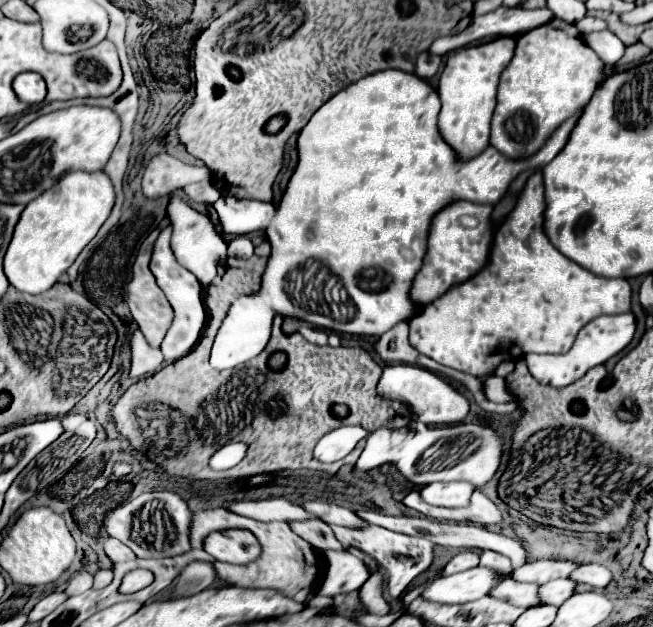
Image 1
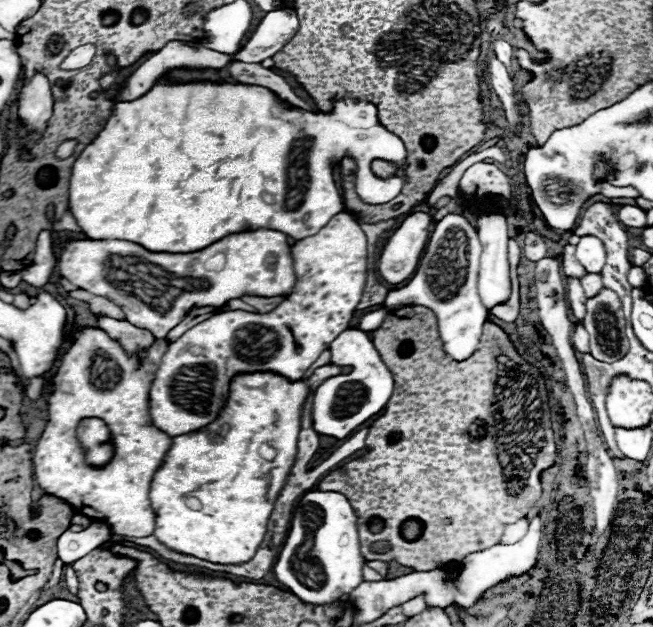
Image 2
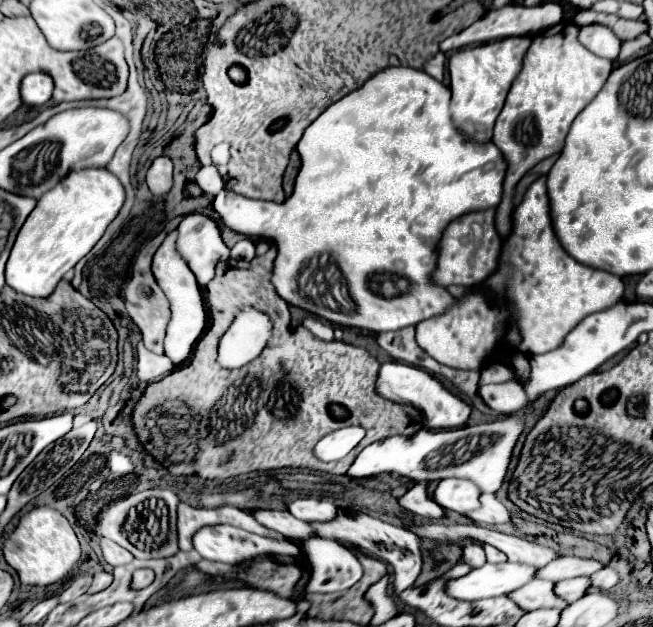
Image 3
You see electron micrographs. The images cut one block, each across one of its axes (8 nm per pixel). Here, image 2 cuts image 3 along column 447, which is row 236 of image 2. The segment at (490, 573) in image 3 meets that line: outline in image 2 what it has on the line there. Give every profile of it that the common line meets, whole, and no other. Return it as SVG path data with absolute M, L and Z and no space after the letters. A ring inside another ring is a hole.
M582 236L580 244L576 246L576 258L580 260L580 264L584 264L586 272L600 274L606 264L604 244L600 244L600 240L594 236Z

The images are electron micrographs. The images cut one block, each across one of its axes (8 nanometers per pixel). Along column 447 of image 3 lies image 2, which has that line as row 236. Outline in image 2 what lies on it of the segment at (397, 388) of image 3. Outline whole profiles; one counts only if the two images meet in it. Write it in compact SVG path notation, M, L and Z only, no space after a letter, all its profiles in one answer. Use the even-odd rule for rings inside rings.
M426 212L408 214L386 240L378 260L378 272L388 284L400 284L414 274L430 238L430 222L432 218Z

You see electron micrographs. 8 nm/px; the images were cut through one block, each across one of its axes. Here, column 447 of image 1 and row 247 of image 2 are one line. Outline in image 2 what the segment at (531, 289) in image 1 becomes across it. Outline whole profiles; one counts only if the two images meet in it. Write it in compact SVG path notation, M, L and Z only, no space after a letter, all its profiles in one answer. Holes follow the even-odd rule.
M346 212L336 214L316 236L296 242L292 256L298 276L296 288L276 310L268 314L216 312L168 344L148 394L152 426L174 438L212 424L228 400L232 378L238 374L274 372L290 382L300 380L336 334L350 326L366 284L366 236L358 222Z

